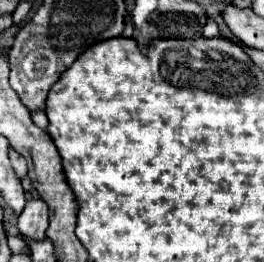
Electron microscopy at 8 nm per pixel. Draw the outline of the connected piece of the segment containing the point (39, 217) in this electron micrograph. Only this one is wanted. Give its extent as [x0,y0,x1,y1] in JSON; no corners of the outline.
[18,199,48,241]

